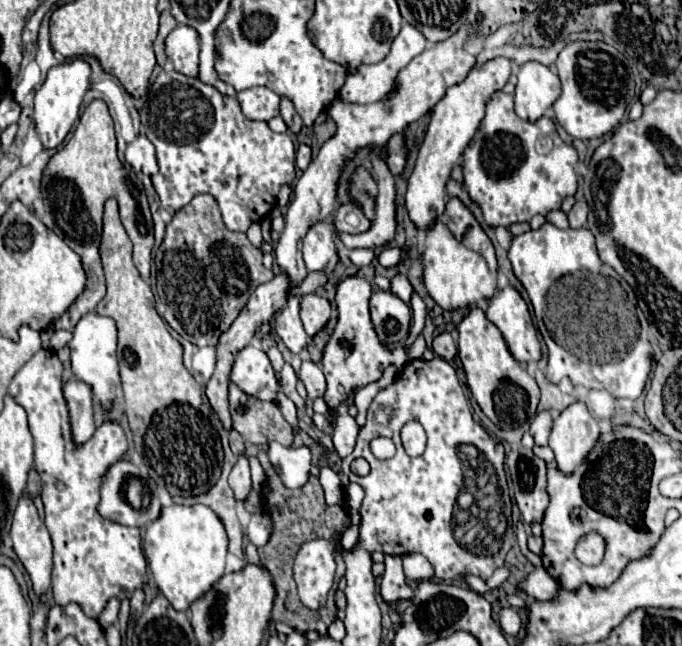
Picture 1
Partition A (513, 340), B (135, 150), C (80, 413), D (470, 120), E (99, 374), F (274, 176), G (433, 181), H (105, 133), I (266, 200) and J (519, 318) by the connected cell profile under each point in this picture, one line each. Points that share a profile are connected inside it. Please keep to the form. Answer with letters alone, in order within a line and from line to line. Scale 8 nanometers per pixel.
A J
B
C
D G
E
F I
H

